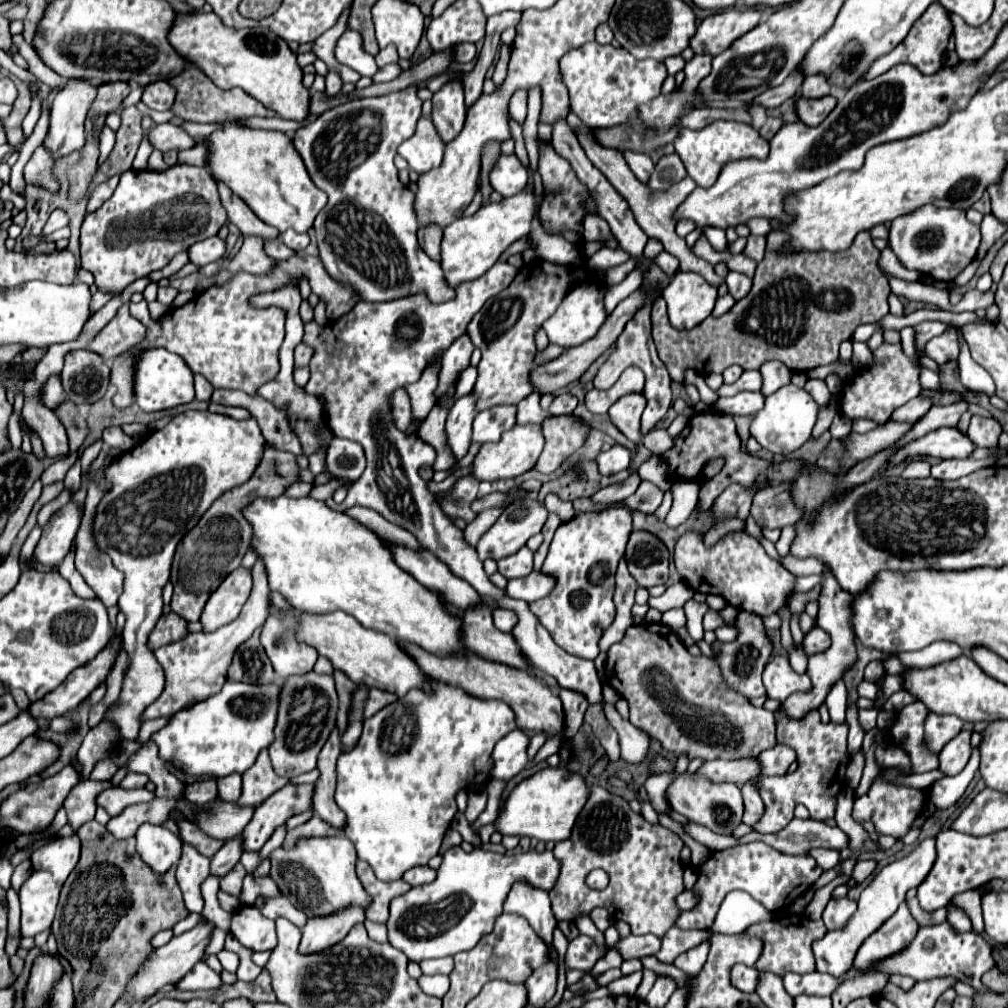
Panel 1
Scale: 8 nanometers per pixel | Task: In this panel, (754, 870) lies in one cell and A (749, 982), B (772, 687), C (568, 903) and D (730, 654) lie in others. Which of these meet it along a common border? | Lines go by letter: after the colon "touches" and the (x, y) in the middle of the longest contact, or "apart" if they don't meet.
A: apart
B: apart
C: touches (675, 916)
D: apart

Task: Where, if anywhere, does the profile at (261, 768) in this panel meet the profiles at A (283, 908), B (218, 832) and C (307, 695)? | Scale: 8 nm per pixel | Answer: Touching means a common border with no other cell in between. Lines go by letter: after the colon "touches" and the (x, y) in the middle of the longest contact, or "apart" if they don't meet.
A: apart
B: touches (246, 804)
C: touches (273, 768)

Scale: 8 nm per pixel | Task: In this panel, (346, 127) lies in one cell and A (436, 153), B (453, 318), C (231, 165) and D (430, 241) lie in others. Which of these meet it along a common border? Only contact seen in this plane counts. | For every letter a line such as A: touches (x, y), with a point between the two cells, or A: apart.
A: touches (409, 136)
B: touches (409, 296)
C: touches (310, 178)
D: touches (423, 248)

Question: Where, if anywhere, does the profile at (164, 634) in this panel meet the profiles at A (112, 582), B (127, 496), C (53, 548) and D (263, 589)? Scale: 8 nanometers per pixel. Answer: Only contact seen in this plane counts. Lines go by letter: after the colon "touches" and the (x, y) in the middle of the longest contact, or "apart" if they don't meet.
A: apart
B: touches (148, 635)
C: apart
D: touches (171, 642)

